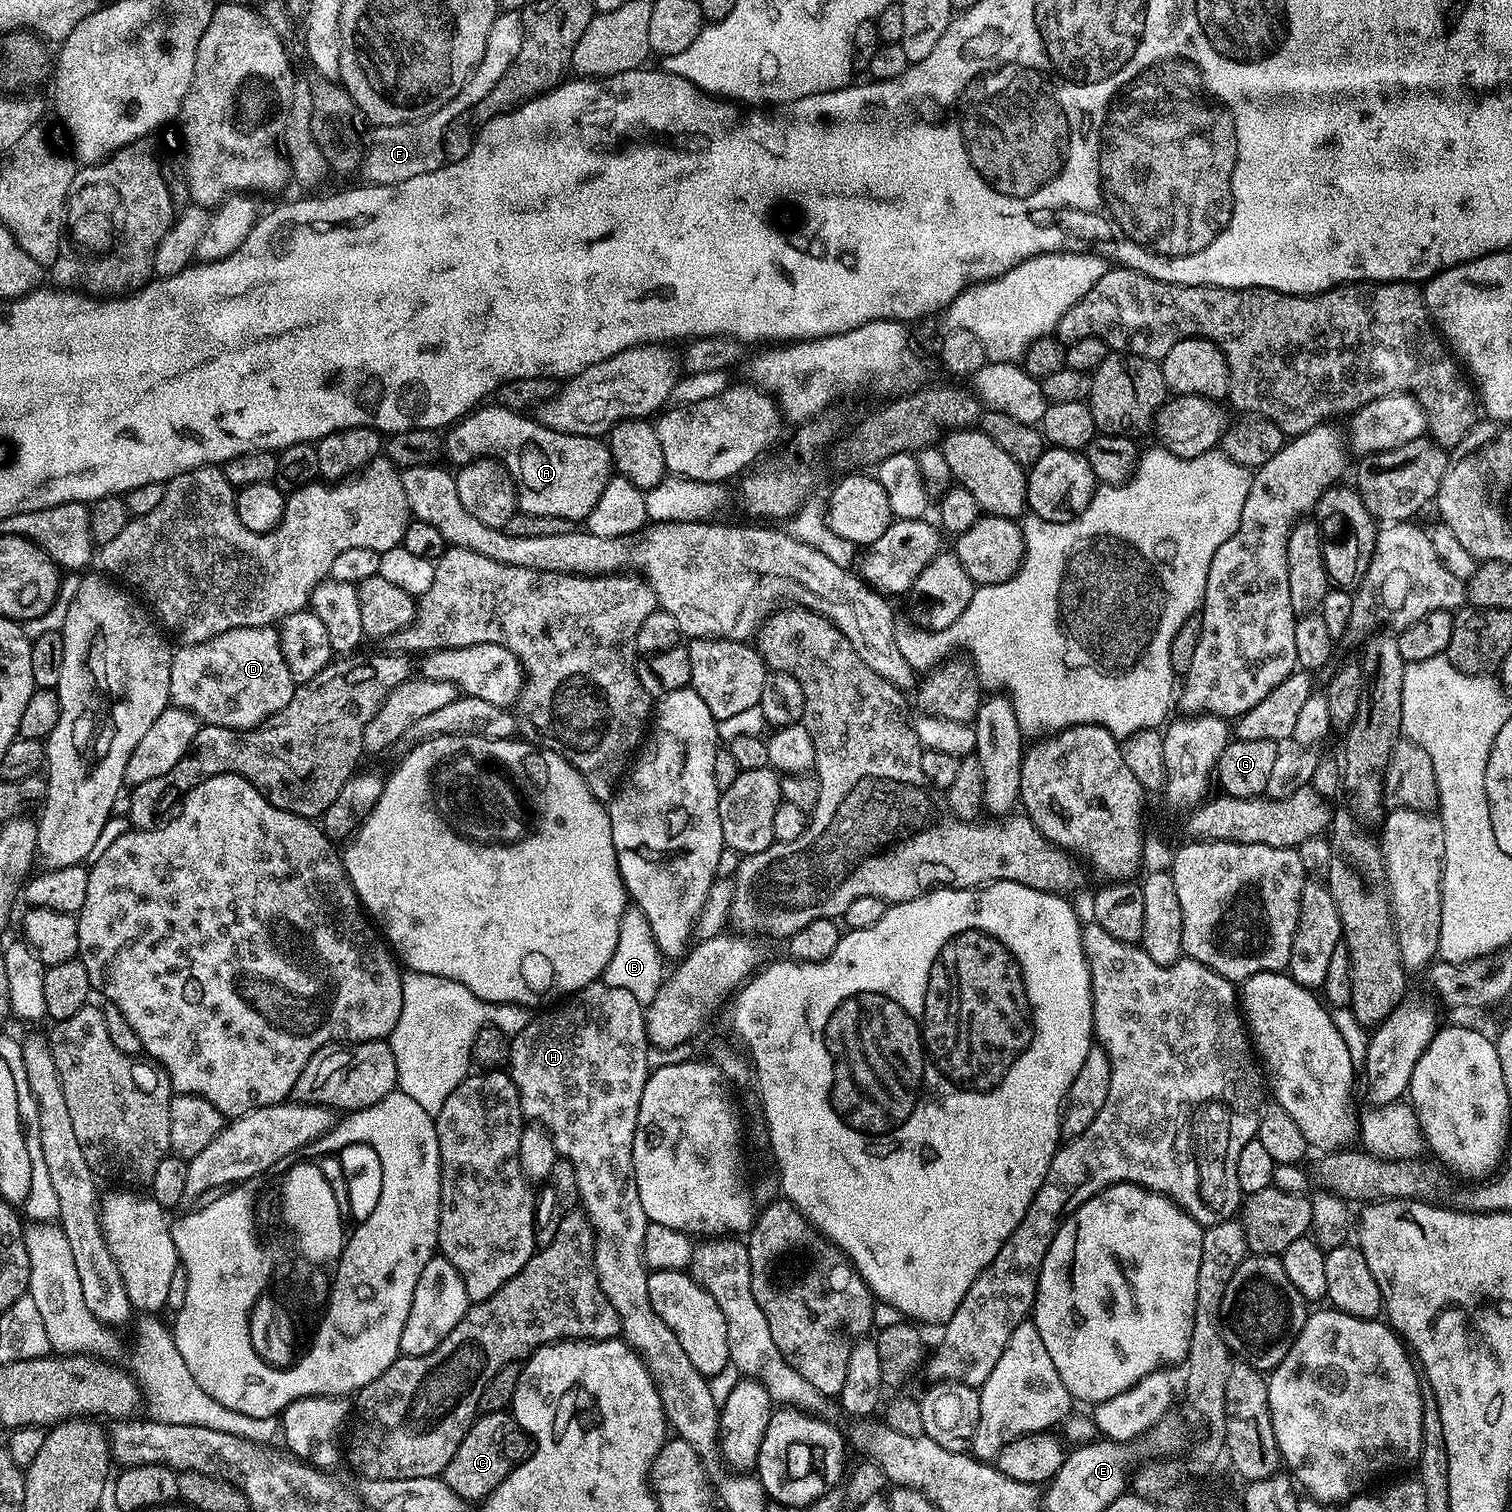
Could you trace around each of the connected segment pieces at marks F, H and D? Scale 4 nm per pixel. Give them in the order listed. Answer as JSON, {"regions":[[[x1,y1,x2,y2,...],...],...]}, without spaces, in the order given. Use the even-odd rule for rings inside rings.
{"regions":[[[504,10,494,18,490,26,490,34,486,38,486,50,482,58,476,64,476,69,470,74,470,78,432,116,425,116,424,119,409,122,406,124,381,124,373,127,372,133,367,133,366,147,362,152,362,172,368,175,367,179,374,184,397,184,406,182,409,178,418,178,418,174,430,174,434,170,444,167,444,144,440,141,440,131,448,128,455,122,456,116,467,113,490,90,498,86,498,78,510,70,514,58,518,58,518,50,522,50,522,38,524,37,524,17,519,11]],[[603,982,586,986,563,1002,541,1011,544,1012,541,1016,533,1015,526,1030,511,1037,506,1068,520,1095,521,1112,551,1136,557,1157,568,1160,574,1168,580,1191,579,1207,588,1217,596,1236,594,1266,602,1294,606,1294,610,1306,614,1306,618,1314,623,1339,648,1368,664,1407,664,1419,679,1439,704,1449,717,1443,720,1410,710,1394,709,1377,694,1370,694,1362,690,1362,686,1350,682,1350,682,1342,678,1342,674,1330,670,1330,670,1326,666,1326,650,1306,649,1269,644,1262,644,1239,650,1221,638,1198,632,1143,642,1090,650,1071,650,1045,644,1030,645,1011,645,1005,640,1004,634,994,618,990,618,986,606,986]],[[275,627,231,628,206,642,185,644,173,651,168,698,205,725,243,730,278,714,290,702,293,687]]]}

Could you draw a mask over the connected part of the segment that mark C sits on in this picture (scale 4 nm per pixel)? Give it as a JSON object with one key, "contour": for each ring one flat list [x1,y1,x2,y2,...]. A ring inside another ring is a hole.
{"contour":[[507,1411,486,1412,472,1421,466,1438,462,1438,462,1446,454,1450,454,1458,442,1473,442,1479,463,1500,480,1502,491,1496,513,1467,525,1459,530,1452,530,1437,521,1428,520,1423]]}

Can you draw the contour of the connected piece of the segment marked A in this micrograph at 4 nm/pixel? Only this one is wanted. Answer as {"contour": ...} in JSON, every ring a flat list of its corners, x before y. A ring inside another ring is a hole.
{"contour":[[495,402,477,407,463,420,457,420,447,429,446,435,442,440,442,448,446,456,448,452,456,466,466,465,477,458,499,458,516,482,519,511,528,512,531,516,553,516,573,522,587,521,590,510,594,510,594,506,598,506,598,498,602,498,602,490,606,490,606,482,614,475,612,455,601,437,571,436,565,432,555,432,531,415,512,412]]}

